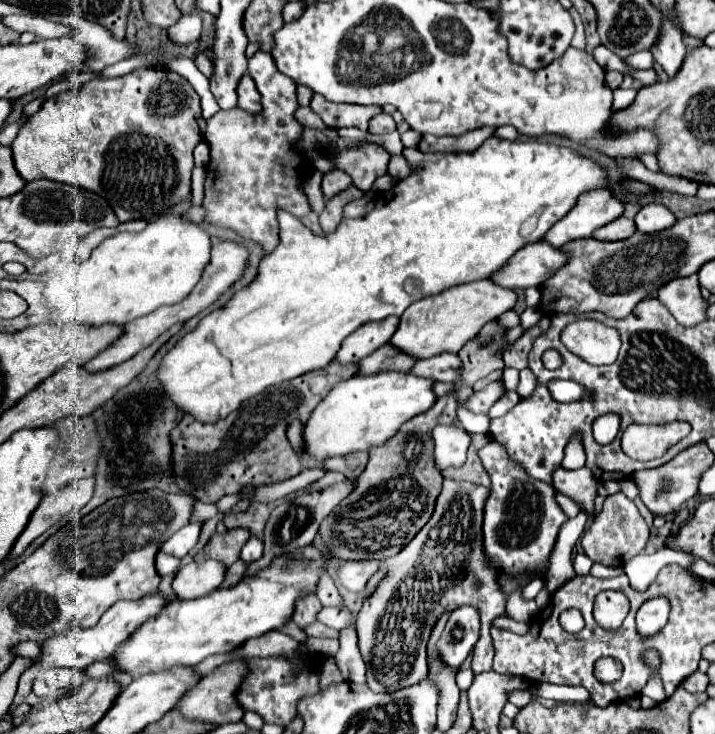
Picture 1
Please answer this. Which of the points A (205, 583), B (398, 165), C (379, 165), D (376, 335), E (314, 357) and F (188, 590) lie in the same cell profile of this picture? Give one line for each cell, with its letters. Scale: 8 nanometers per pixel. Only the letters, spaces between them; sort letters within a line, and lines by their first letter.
A F
B
C
D
E

